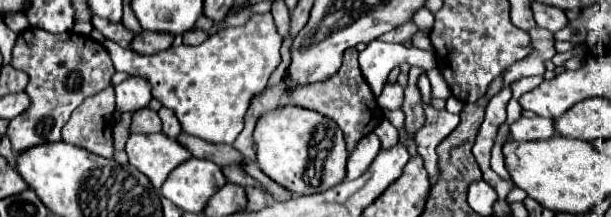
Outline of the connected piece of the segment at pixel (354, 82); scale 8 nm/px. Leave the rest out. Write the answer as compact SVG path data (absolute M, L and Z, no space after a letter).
M348 48L344 52L344 62L334 76L326 78L324 82L294 86L286 92L286 96L288 96L290 104L304 106L304 108L310 108L310 110L316 110L316 112L324 114L326 118L332 118L340 126L340 130L344 132L344 140L346 140L346 146L348 146L350 152L356 148L360 138L374 132L374 128L382 120L382 110L380 110L368 82L364 80L362 72L360 72L358 50L356 48Z

